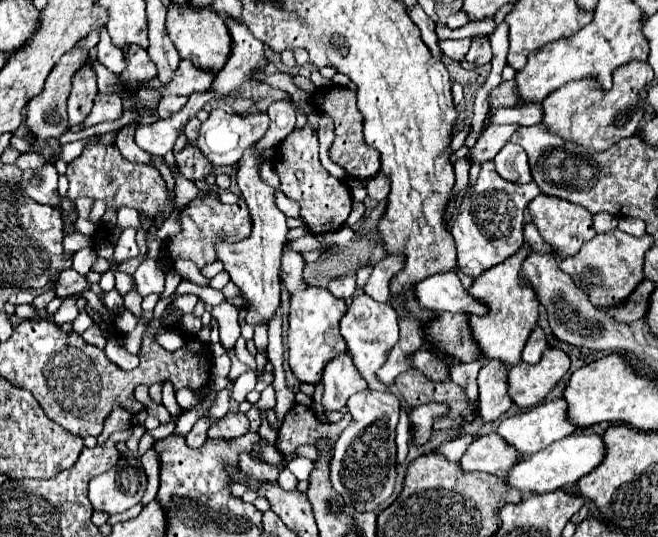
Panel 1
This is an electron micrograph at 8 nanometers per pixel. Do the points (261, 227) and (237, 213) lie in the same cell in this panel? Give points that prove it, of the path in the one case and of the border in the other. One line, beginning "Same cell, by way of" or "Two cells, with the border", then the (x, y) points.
Two cells, with the border (217, 260), (215, 245), (219, 241), (236, 243), (250, 237), (252, 219), (250, 218), (247, 204), (241, 199)

